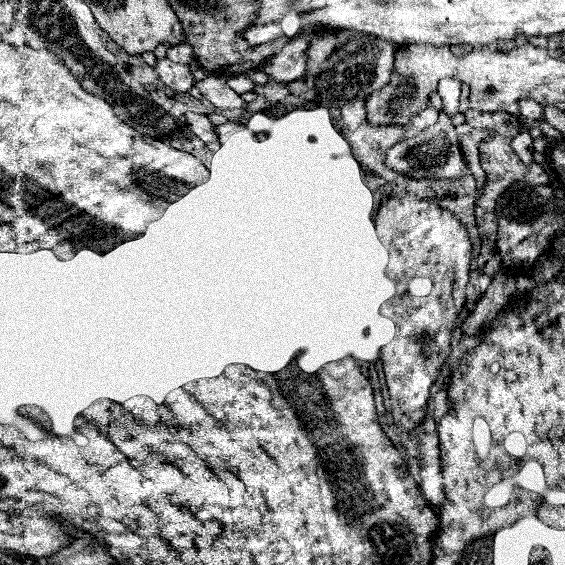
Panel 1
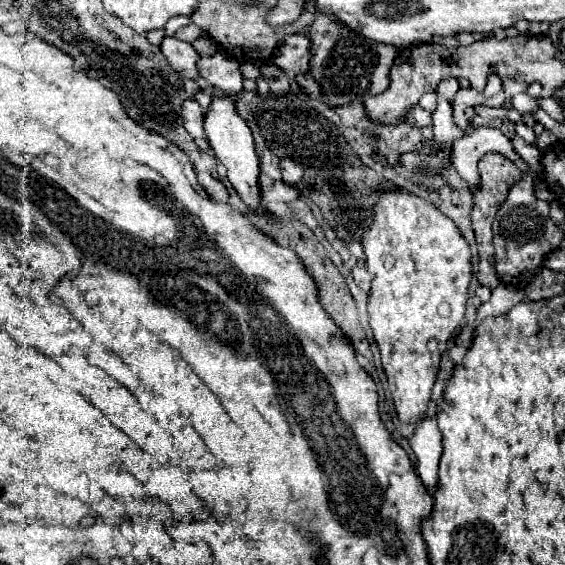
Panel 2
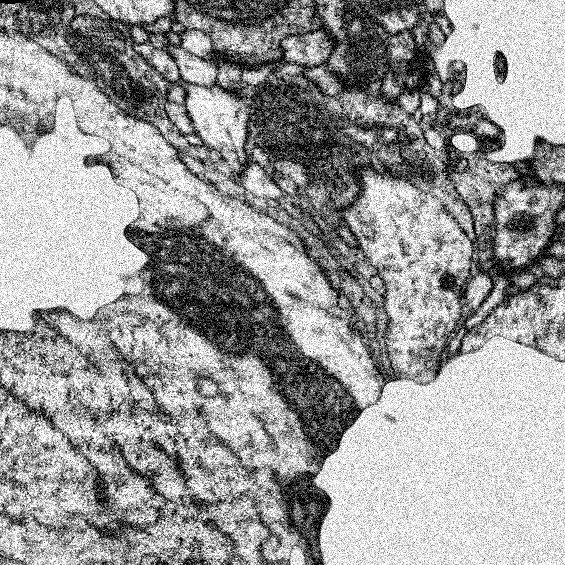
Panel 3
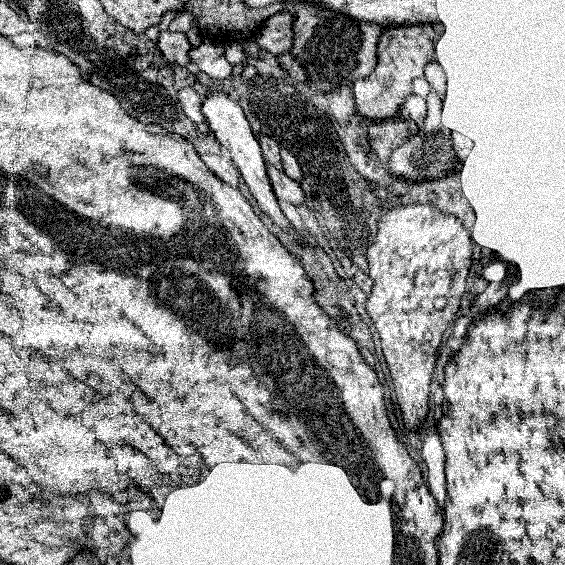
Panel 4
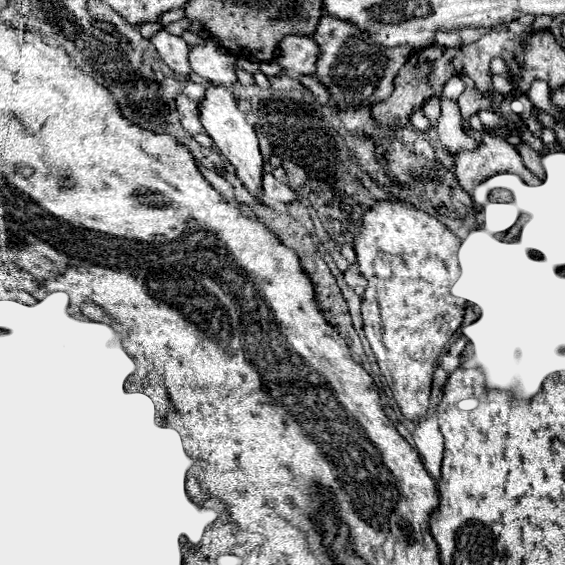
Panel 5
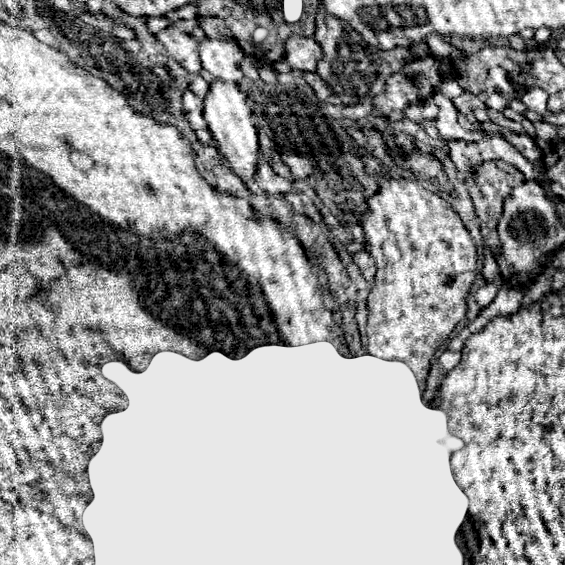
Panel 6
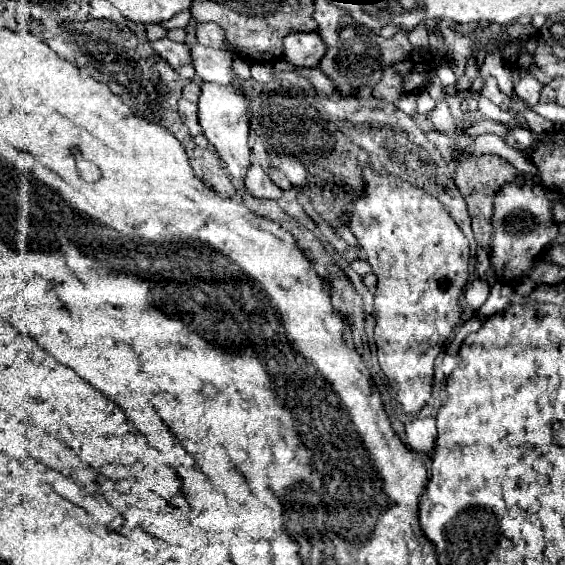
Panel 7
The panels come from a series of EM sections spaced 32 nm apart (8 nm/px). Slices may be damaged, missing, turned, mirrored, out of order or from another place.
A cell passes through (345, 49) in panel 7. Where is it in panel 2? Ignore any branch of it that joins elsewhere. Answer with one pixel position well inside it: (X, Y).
(349, 69)

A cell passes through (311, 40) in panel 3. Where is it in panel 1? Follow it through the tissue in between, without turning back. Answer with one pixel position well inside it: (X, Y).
(286, 65)

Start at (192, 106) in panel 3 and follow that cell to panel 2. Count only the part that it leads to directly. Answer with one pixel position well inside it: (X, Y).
(229, 134)

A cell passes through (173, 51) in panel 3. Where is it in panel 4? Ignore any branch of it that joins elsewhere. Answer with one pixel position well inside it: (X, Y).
(209, 57)

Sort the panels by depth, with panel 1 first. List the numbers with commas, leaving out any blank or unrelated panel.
1, 4, 2, 5, 6, 7, 3

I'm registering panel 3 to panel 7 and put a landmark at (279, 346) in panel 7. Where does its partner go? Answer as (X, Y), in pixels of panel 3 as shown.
(281, 347)

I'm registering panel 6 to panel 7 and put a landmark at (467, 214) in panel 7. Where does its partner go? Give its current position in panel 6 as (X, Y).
(474, 214)

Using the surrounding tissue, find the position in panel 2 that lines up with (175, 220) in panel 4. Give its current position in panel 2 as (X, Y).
(169, 235)

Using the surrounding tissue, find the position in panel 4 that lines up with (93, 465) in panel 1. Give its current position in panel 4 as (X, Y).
(90, 472)

